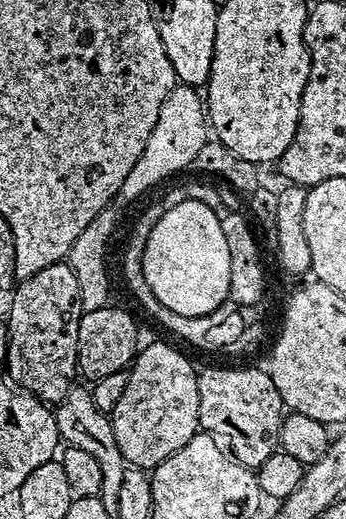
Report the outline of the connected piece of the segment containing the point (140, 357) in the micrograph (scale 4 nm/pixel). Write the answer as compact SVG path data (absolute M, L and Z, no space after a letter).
M154 342L151 346L143 345L141 349L139 349L132 365L129 367L128 373L130 379L124 388L124 396L120 396L120 404L116 404L116 408L112 415L116 444L123 454L125 463L143 468L153 468L161 464L168 456L172 456L172 452L184 448L184 444L188 444L188 440L192 440L192 436L199 433L198 409L200 408L200 392L198 391L198 370L196 369L196 366L193 366L193 364L177 350L176 347L169 346L166 342Z

